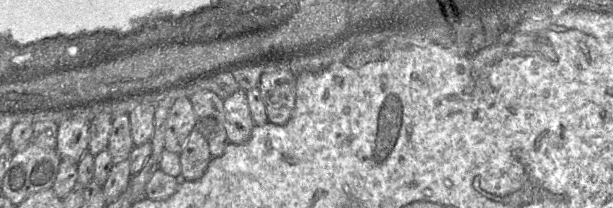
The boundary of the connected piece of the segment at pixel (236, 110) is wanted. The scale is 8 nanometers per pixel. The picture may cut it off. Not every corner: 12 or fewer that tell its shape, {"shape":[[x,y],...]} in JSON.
{"shape":[[245,91],[223,101],[224,128],[231,143],[243,144],[254,121]]}

